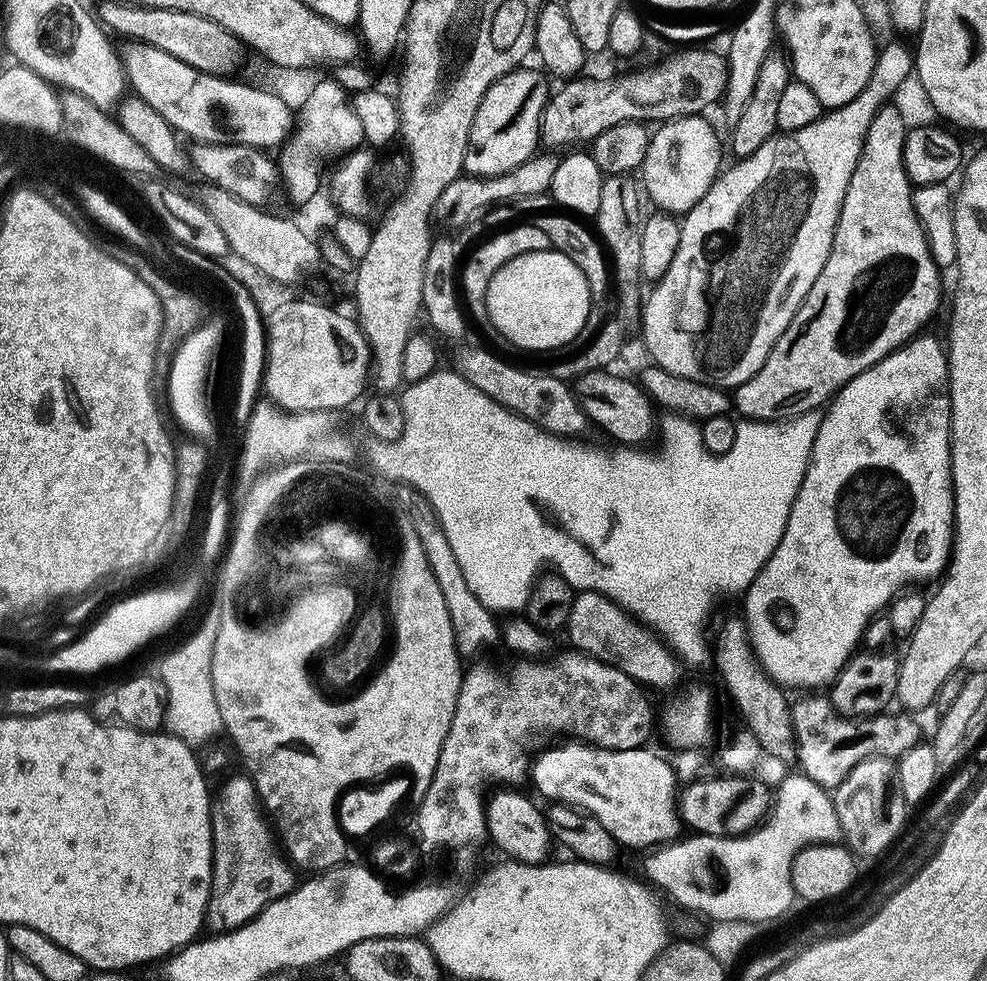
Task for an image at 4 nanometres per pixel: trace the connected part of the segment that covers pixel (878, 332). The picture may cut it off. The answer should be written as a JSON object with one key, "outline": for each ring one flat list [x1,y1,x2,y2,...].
{"outline":[[885,106,881,109,874,122,870,125,869,133,866,135,865,149,862,150,861,161,858,162,858,168,854,171,853,181,850,182,850,188,846,191,844,209,841,212,840,221,837,223,837,234,833,240,833,252,830,254,829,261,826,262,826,268,818,282,814,283,814,288,810,291,800,312,790,322,789,329,783,334,781,340,774,346,769,360,762,370,750,382,746,382,742,387,735,389,734,408,737,413,741,412,744,420,766,420,769,422,791,422,797,416,805,416,808,412,814,412,823,409,835,397,837,392,848,385,858,374,870,370,878,362,882,362,892,352,897,352,904,345,915,340,917,336,925,331,924,328,936,316,936,311,940,308,940,299,943,298,944,284,940,281,940,268,937,257,932,255,932,246,927,234,924,232,924,224,918,218,916,207,912,201,914,185,908,179,906,166,903,160,903,147,906,146,907,136,909,134,909,125,904,125,904,116,895,106]]}

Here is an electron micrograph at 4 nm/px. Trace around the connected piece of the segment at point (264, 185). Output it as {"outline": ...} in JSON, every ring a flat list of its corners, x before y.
{"outline":[[196,144,193,149,190,152,192,167,205,176,209,185,220,187,234,198,260,209,267,209,279,192,281,195,282,177,277,161,267,160,261,149,248,148,245,144]]}

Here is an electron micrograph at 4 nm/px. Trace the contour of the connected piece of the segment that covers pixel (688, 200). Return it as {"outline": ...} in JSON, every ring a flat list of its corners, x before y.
{"outline":[[703,115,684,116,659,125,652,132,650,150,642,169,642,188,664,214,687,214,710,194,724,164,724,152,720,149,720,136]]}

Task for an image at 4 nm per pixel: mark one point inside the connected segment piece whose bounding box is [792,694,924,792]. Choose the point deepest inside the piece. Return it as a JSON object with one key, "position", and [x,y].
{"position":[829,747]}

